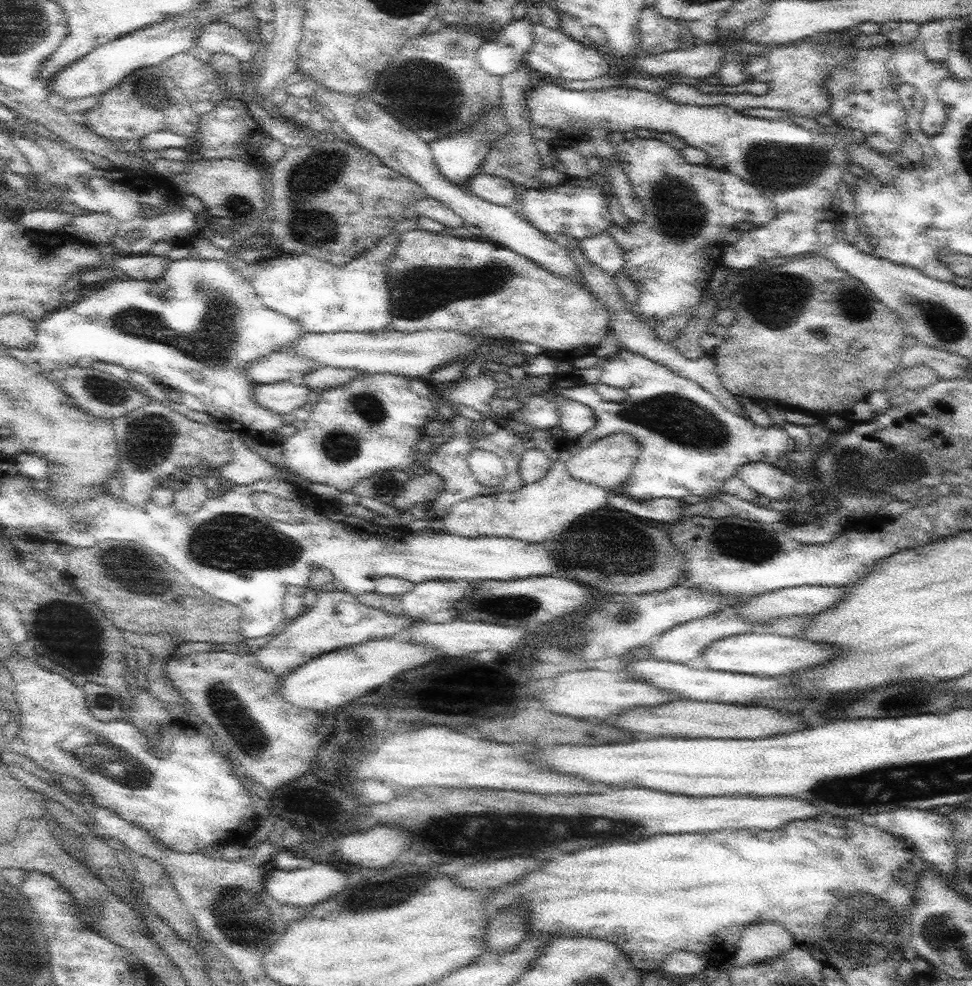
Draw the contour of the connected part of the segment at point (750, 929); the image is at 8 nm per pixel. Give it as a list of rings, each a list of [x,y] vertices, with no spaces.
[[[778,922],[750,924],[742,930],[731,964],[740,968],[783,956],[794,948],[794,935]]]

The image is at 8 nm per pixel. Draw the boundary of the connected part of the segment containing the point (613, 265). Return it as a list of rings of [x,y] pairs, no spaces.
[[[610,231],[579,239],[579,247],[586,258],[608,274],[615,275],[622,272],[626,264],[624,251]]]

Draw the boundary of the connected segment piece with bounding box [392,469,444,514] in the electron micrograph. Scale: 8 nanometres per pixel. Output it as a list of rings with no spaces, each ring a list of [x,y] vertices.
[[[427,469],[424,475],[410,478],[404,485],[403,491],[393,498],[392,508],[395,513],[400,514],[420,502],[433,501],[443,488],[442,478]]]

